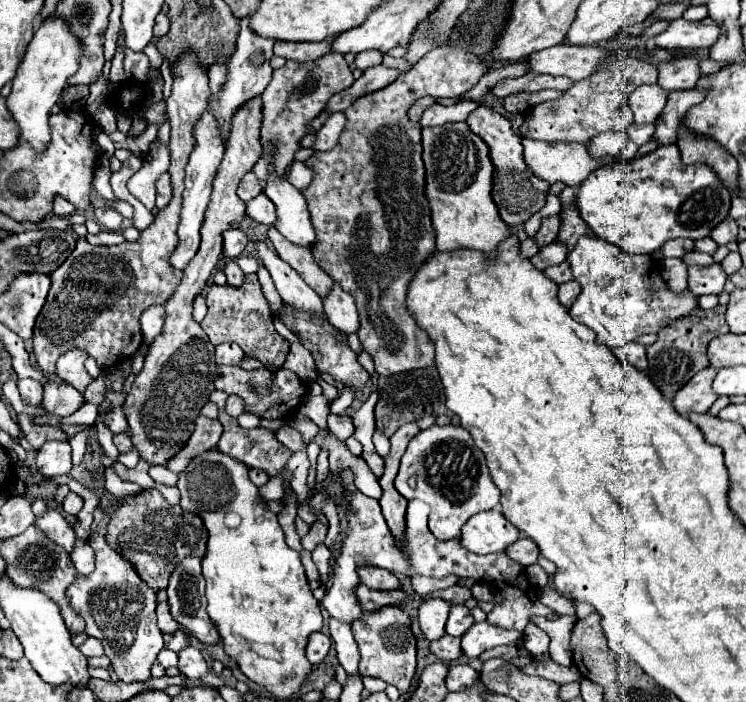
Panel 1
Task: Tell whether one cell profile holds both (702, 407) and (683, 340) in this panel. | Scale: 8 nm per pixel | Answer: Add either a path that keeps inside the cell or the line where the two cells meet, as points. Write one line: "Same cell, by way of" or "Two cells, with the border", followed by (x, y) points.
Two cells, with the border (672, 399), (696, 373), (709, 366)

